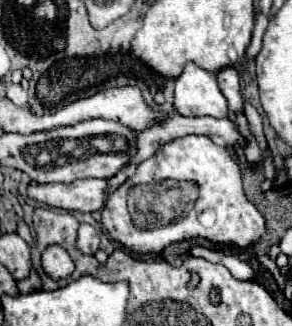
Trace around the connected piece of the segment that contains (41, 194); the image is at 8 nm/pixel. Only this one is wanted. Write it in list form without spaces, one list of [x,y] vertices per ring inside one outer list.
[[[74,180],[70,184],[34,184],[28,186],[28,196],[36,202],[48,204],[52,208],[62,210],[78,210],[78,212],[94,212],[104,208],[106,180]]]

